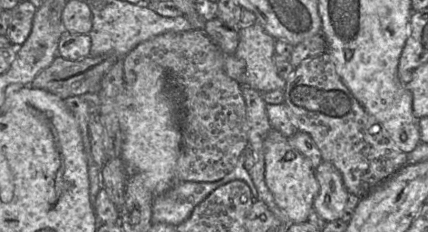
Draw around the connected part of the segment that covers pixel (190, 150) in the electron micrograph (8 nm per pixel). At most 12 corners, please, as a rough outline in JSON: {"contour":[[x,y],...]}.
{"contour":[[200,28],[123,58],[168,76],[176,181],[215,182],[248,145],[240,84]]}

